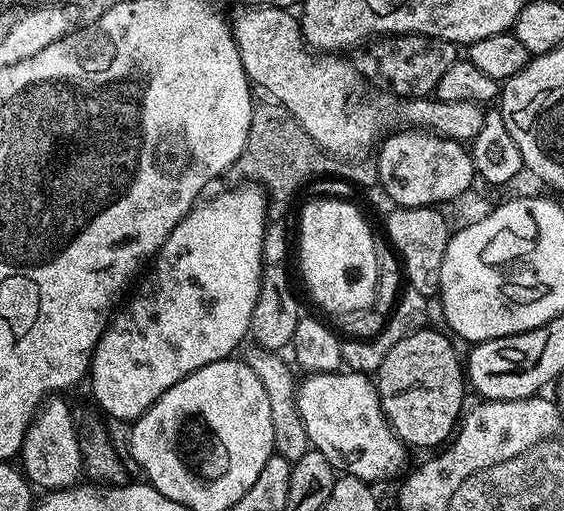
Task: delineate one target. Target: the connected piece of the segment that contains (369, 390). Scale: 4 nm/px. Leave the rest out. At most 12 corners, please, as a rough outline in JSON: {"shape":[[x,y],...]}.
{"shape":[[307,374],[296,402],[309,446],[377,483],[406,446],[375,380]]}

